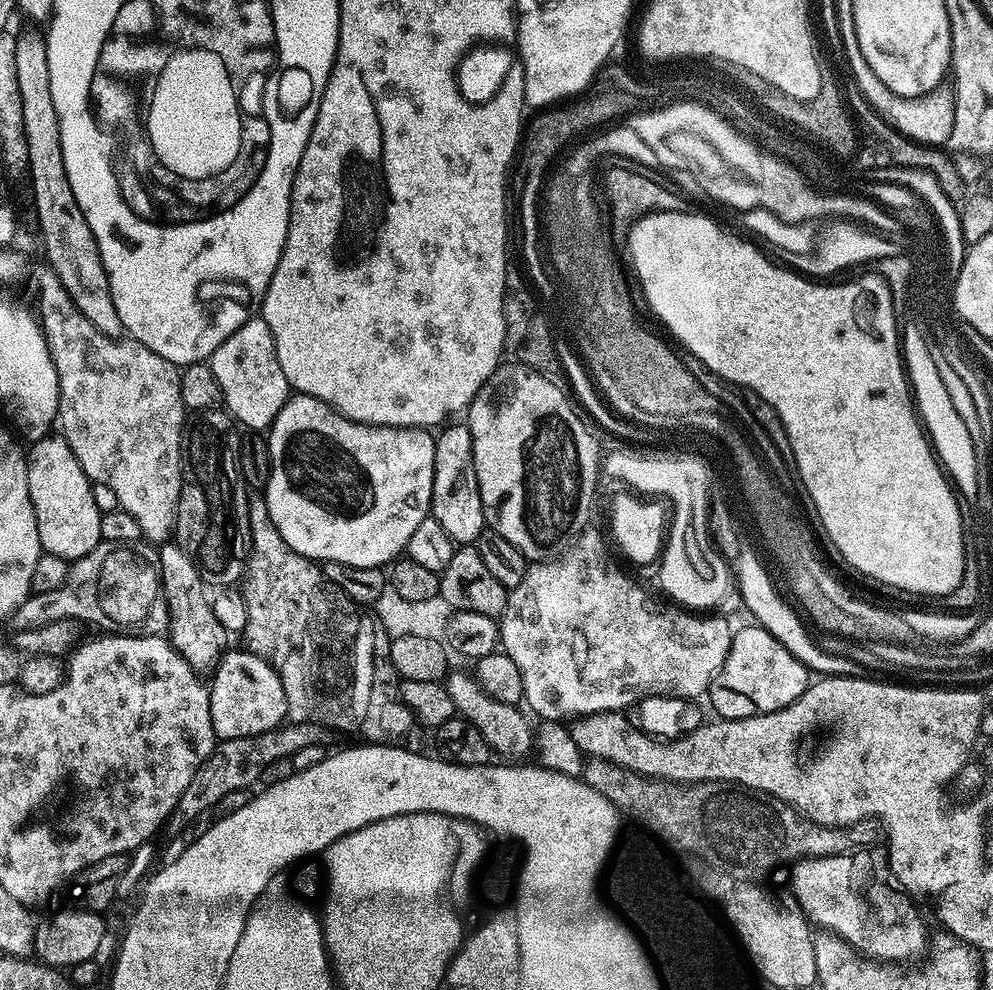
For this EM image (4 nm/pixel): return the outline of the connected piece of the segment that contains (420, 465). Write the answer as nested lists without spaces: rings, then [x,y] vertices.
[[[299,394],[289,395],[288,401],[282,406],[278,418],[274,418],[271,428],[267,429],[268,453],[272,459],[272,477],[268,479],[266,499],[270,518],[286,538],[286,546],[307,560],[327,562],[329,564],[345,564],[346,566],[362,566],[363,568],[378,568],[393,563],[407,549],[410,534],[430,515],[432,506],[432,483],[434,482],[434,450],[436,449],[436,436],[423,428],[387,428],[373,424],[359,424],[336,412],[326,402],[313,396]]]

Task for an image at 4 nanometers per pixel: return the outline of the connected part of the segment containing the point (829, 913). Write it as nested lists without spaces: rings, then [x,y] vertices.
[[[853,850],[845,852],[842,856],[827,856],[826,858],[810,858],[801,860],[791,869],[792,872],[792,892],[796,895],[796,904],[817,924],[820,928],[829,928],[833,932],[833,937],[839,938],[849,948],[855,950],[860,956],[867,958],[872,962],[892,962],[888,960],[912,960],[915,956],[920,956],[924,952],[924,920],[920,917],[920,912],[915,908],[913,897],[904,894],[901,895],[895,887],[887,888],[882,881],[876,880],[876,868],[872,865],[873,853],[868,850]]]

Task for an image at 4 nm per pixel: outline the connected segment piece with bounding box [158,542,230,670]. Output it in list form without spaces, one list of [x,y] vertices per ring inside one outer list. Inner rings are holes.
[[[164,542],[158,548],[160,580],[164,584],[164,595],[168,597],[170,617],[170,639],[173,646],[192,663],[197,670],[211,669],[226,651],[224,643],[230,640],[230,633],[214,618],[209,597],[204,597],[206,585],[196,569],[196,564],[187,552],[175,542]]]

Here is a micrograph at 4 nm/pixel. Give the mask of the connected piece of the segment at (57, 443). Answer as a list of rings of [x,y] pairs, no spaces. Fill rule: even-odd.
[[[49,434],[31,445],[27,453],[30,502],[38,522],[40,547],[47,555],[69,562],[82,559],[101,542],[100,517],[102,513],[94,502],[93,483],[82,470],[74,450],[63,435]]]

